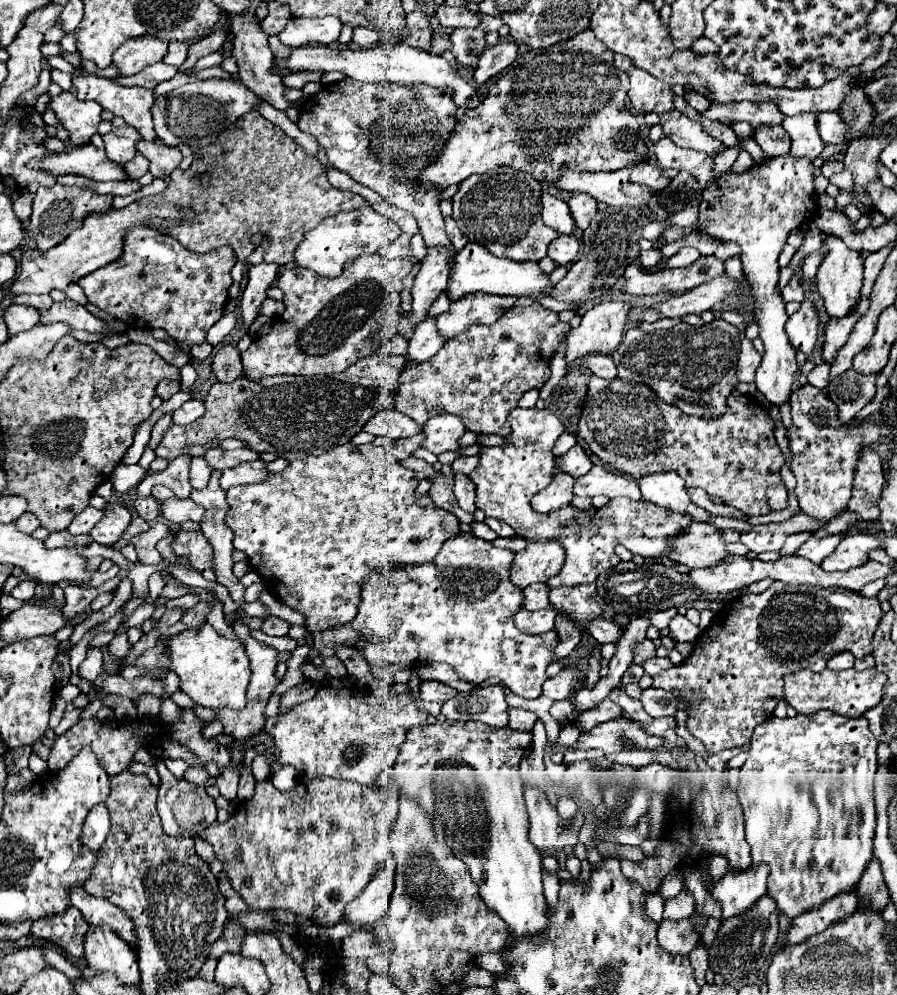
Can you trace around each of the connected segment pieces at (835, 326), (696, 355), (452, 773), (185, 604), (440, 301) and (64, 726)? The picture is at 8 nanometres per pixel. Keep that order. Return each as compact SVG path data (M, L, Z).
M860 297L858 303L854 305L854 309L846 317L840 317L840 319L830 317L826 321L826 325L824 325L824 345L822 345L822 353L820 353L826 363L834 363L836 353L840 351L840 347L844 347L844 343L848 343L854 325L868 311L868 307L870 307L870 297Z
M728 321L704 325L678 323L668 331L642 333L638 327L628 329L612 353L618 367L618 379L648 385L658 399L676 405L682 413L700 419L718 419L726 411L726 401L738 385L736 361L740 353L740 333Z
M444 721L412 727L394 765L400 791L426 809L434 823L436 839L448 845L452 853L468 865L484 903L506 921L510 935L516 939L540 935L548 927L548 905L542 891L542 855L528 839L528 813L522 795L524 785L518 773L520 759L530 745L532 733L512 731L510 727L492 729L476 721Z
M184 595L184 597L178 597L178 599L170 599L168 601L168 609L182 609L182 611L186 611L186 609L190 609L190 607L194 607L198 603L198 597L196 595Z
M442 293L442 295L436 299L436 303L432 303L432 307L428 309L428 317L436 317L436 315L448 311L448 307L450 307L450 297L448 297L446 293Z
M67 704L64 716L59 725L54 729L57 736L64 734L70 727L74 726L80 719L80 714L84 709L76 707L74 704Z

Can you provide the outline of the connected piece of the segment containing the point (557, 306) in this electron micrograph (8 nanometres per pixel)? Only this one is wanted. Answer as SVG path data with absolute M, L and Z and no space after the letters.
M542 297L542 299L538 299L538 302L543 306L546 307L546 309L550 309L550 311L554 312L561 312L564 310L571 310L571 311L576 311L577 306L576 305L570 305L565 302L560 302L557 301L556 299L553 299L551 297Z

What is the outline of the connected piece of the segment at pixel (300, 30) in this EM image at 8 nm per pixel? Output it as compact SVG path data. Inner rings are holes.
M294 17L286 23L284 31L278 35L284 45L328 45L338 39L342 23L338 17L322 17L322 19L308 19L308 17ZM328 35L328 43L326 43Z

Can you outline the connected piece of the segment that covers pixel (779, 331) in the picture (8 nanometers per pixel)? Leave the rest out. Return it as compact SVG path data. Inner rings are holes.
M664 137L654 145L656 159L660 167L688 171L694 175L704 191L698 205L698 219L692 227L672 227L664 233L662 243L684 239L690 233L704 233L718 241L736 241L742 247L742 267L748 283L752 285L756 319L760 323L760 339L764 343L764 357L756 371L756 387L766 397L770 405L782 407L792 393L794 381L798 377L796 351L788 343L784 323L788 315L784 311L784 301L776 291L778 283L778 255L786 243L792 229L816 217L818 209L814 201L814 163L808 159L796 161L790 155L772 157L744 173L734 173L732 169L724 173L714 173L714 155L704 151L684 149Z

